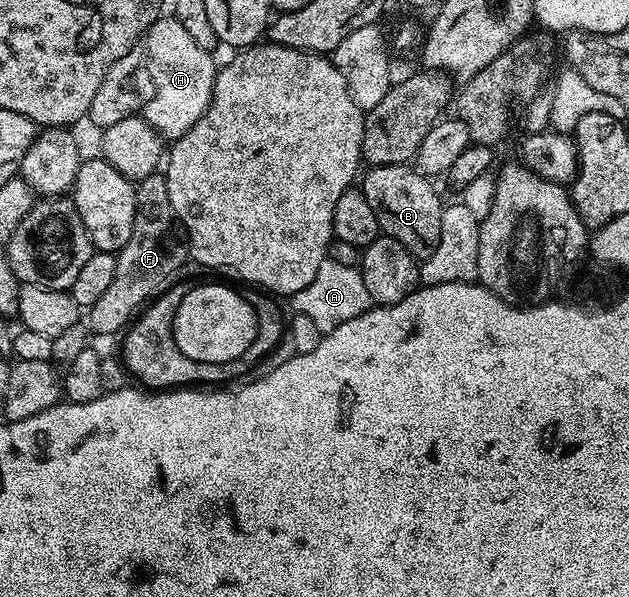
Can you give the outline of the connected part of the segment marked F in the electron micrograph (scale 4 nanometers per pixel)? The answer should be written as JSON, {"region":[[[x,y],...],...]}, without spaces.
{"region":[[[163,173],[146,176],[141,182],[135,183],[135,188],[134,232],[130,232],[130,240],[126,240],[126,244],[116,254],[114,280],[110,288],[106,288],[106,293],[86,314],[86,322],[93,335],[119,335],[141,313],[145,304],[159,298],[177,281],[186,261],[186,246],[181,235],[180,238],[176,235],[178,219],[174,204],[170,204],[170,192],[166,188]]]}

